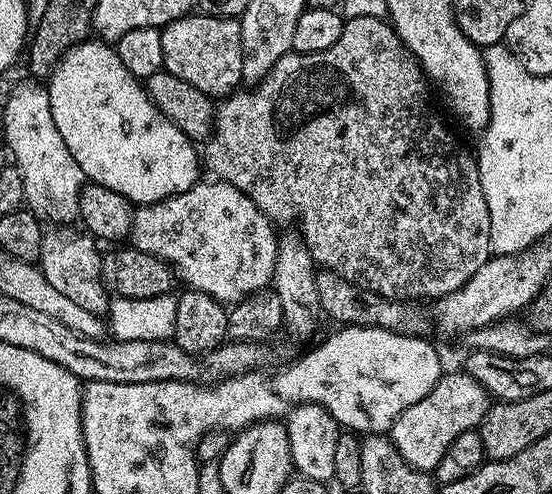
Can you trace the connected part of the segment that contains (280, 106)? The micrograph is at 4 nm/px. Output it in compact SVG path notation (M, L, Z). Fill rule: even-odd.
M354 17L348 19L342 29L342 37L338 37L338 41L334 41L334 45L330 45L330 49L322 49L318 53L310 53L302 55L299 53L289 53L283 55L281 59L274 65L274 69L270 69L270 73L266 73L266 77L262 82L255 84L251 89L240 89L235 93L227 96L223 100L224 103L215 108L214 118L212 120L212 133L202 143L202 163L205 168L209 167L213 171L217 180L234 185L234 189L238 189L242 193L246 193L246 197L250 197L250 201L254 201L254 205L272 221L273 224L288 223L291 219L297 219L300 222L298 234L304 238L304 244L310 249L312 254L312 262L319 265L325 271L331 271L333 275L339 277L343 282L353 283L367 291L378 293L387 299L402 299L405 301L435 301L442 298L446 294L454 293L455 290L461 290L470 277L485 265L490 254L493 252L490 245L490 209L486 209L486 197L482 193L482 181L480 180L480 170L476 168L476 160L470 154L467 155L462 148L456 144L454 136L448 132L448 127L442 120L436 116L436 111L432 108L432 99L428 96L428 87L430 88L430 80L424 74L424 70L420 67L420 62L410 53L408 46L398 37L398 33L393 29L391 22L384 19L375 19L374 17Z

